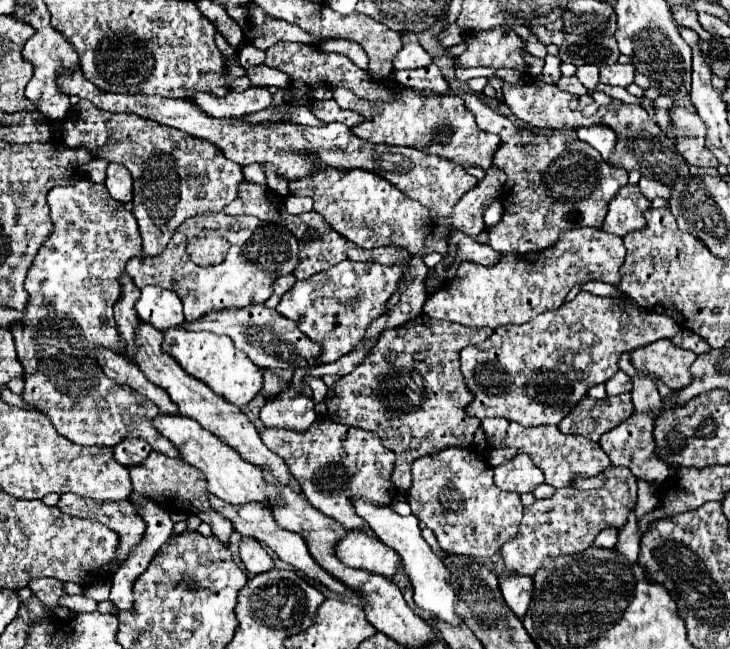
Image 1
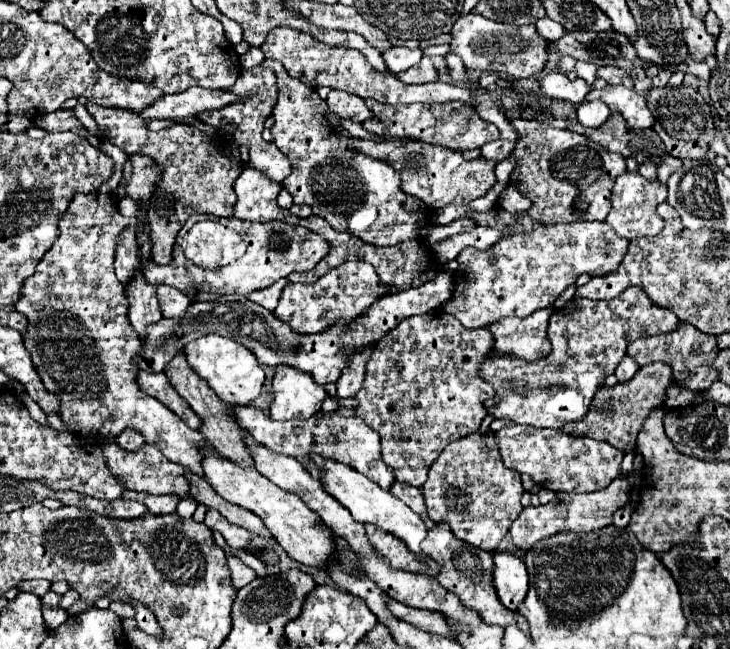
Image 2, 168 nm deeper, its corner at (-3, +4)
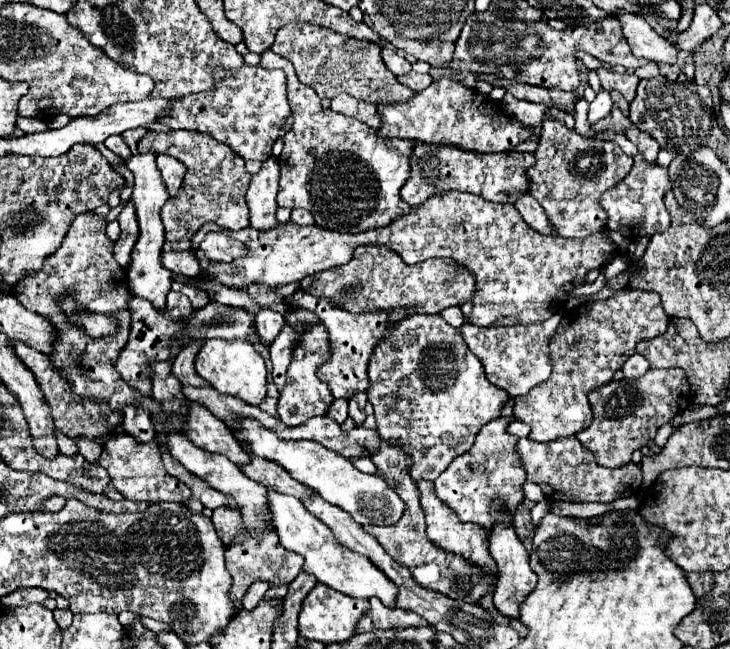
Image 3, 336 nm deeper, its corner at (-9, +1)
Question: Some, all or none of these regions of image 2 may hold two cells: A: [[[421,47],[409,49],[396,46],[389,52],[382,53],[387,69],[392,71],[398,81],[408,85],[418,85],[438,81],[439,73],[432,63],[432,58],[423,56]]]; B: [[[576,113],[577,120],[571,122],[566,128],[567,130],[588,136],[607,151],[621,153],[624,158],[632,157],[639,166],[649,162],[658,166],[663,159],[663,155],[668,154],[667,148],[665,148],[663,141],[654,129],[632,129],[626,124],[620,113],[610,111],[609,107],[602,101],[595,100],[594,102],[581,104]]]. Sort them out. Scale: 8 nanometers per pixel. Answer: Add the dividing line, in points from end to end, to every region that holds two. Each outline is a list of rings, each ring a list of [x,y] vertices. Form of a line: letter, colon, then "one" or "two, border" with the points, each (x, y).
A: two, border (423, 56), (414, 65), (401, 70), (395, 75)
B: two, border (612, 112), (599, 127), (583, 127), (576, 121)

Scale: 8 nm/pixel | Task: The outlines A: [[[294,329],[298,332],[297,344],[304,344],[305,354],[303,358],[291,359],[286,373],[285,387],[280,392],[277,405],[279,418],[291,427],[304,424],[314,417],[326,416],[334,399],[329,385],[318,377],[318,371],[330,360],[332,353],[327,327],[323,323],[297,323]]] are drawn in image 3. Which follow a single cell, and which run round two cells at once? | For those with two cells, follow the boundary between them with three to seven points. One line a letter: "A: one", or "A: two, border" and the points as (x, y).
A: one

